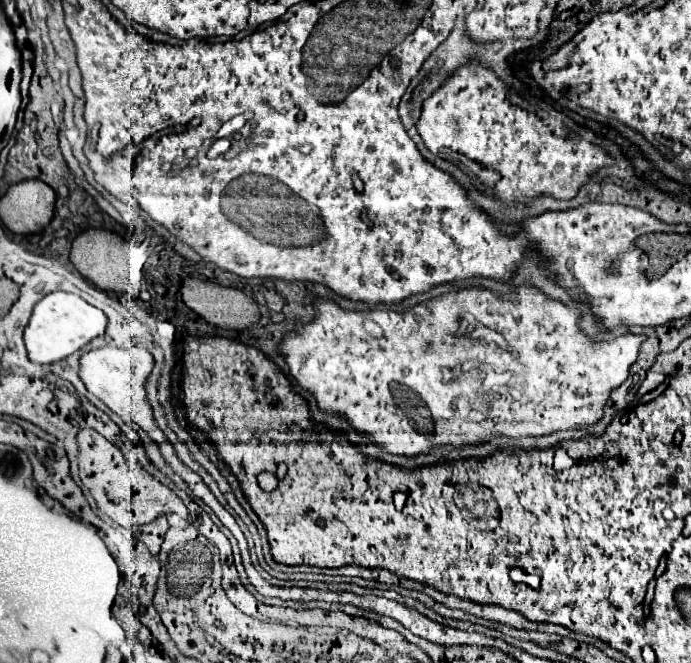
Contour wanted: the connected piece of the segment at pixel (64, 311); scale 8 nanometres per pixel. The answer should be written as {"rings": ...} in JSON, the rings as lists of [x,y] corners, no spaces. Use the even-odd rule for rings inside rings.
{"rings":[[[51,292],[43,300],[39,300],[37,306],[33,308],[33,316],[25,328],[23,338],[25,338],[29,358],[37,364],[49,366],[81,350],[93,338],[103,336],[105,330],[107,330],[107,316],[103,314],[103,310],[91,306],[77,294]]]}

